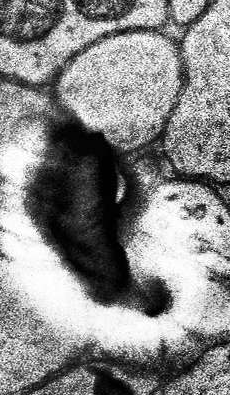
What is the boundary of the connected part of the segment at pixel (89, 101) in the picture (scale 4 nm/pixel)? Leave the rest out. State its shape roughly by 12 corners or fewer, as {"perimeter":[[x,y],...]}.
{"perimeter":[[122,32],[53,84],[64,113],[123,152],[160,139],[180,45]]}

